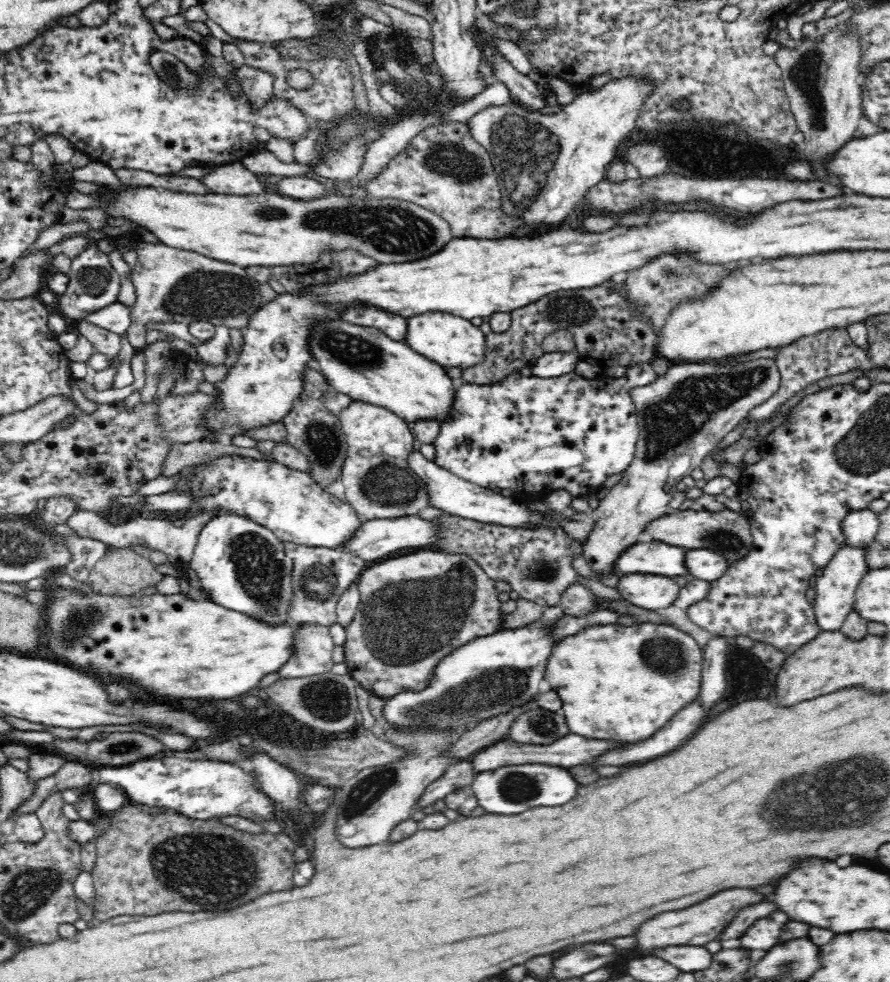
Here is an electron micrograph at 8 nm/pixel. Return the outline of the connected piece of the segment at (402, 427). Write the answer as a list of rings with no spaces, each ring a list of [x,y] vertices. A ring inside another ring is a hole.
[[[352,401],[340,412],[339,417],[347,442],[347,457],[341,468],[341,481],[350,505],[363,519],[416,515],[429,505],[426,485],[407,467],[407,458],[413,447],[412,431],[406,419],[383,406],[362,401]]]

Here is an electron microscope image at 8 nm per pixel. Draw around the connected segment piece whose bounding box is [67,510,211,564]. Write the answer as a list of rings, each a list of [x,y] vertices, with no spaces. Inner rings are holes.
[[[82,510],[75,512],[72,514],[72,518],[68,518],[67,525],[74,530],[80,536],[80,538],[92,538],[93,540],[100,540],[105,544],[108,544],[110,547],[118,548],[131,548],[131,546],[142,546],[142,548],[148,549],[148,552],[162,552],[168,557],[168,561],[170,564],[188,564],[192,561],[195,546],[197,544],[198,536],[202,531],[202,527],[204,527],[207,522],[211,518],[210,516],[205,514],[198,514],[194,516],[194,518],[188,519],[186,524],[182,527],[176,527],[166,518],[162,519],[149,519],[143,517],[135,517],[129,522],[120,525],[114,525],[110,521],[106,519],[103,514],[98,514],[92,510]]]

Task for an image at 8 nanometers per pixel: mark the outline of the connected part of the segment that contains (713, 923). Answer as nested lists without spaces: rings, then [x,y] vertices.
[[[732,888],[732,890],[724,890],[720,894],[714,894],[712,898],[688,908],[688,910],[680,910],[680,912],[666,912],[656,916],[654,920],[646,922],[642,926],[642,930],[636,934],[640,938],[640,946],[638,952],[642,950],[652,950],[658,946],[705,946],[707,942],[717,940],[718,934],[728,926],[728,922],[736,916],[736,912],[740,912],[742,908],[760,904],[760,902],[774,902],[774,894],[764,896],[756,890],[744,890],[744,888]]]

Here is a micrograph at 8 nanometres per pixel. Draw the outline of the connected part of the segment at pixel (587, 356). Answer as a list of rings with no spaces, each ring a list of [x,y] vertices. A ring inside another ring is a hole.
[[[604,281],[589,289],[559,290],[510,313],[510,328],[502,333],[490,330],[485,334],[482,360],[471,367],[461,368],[460,376],[454,382],[495,383],[507,374],[526,368],[543,355],[540,346],[544,338],[558,330],[568,330],[573,334],[574,352],[579,360],[603,369],[613,364],[625,367],[630,363],[650,363],[656,357],[657,336],[650,325],[644,321],[640,323],[640,318],[631,315],[621,283]]]

